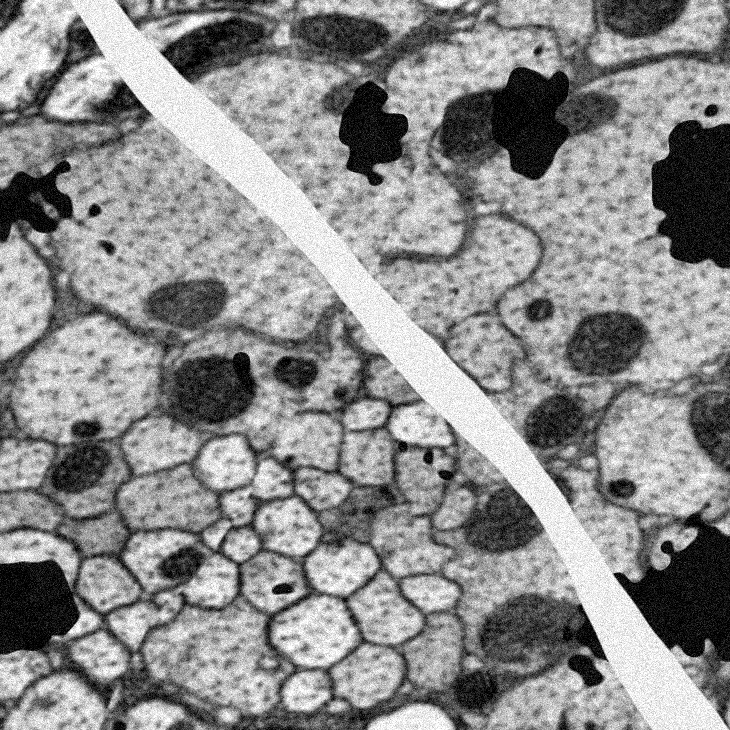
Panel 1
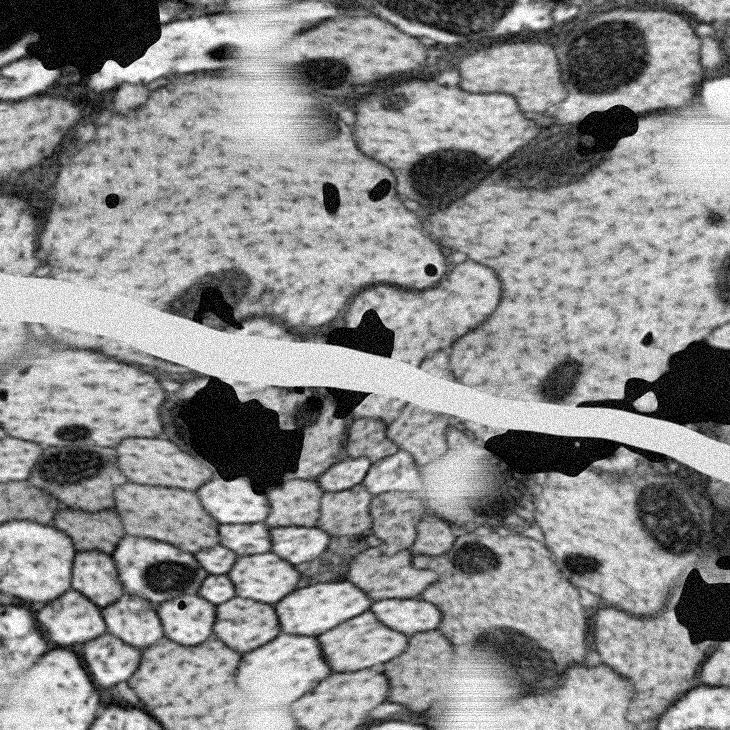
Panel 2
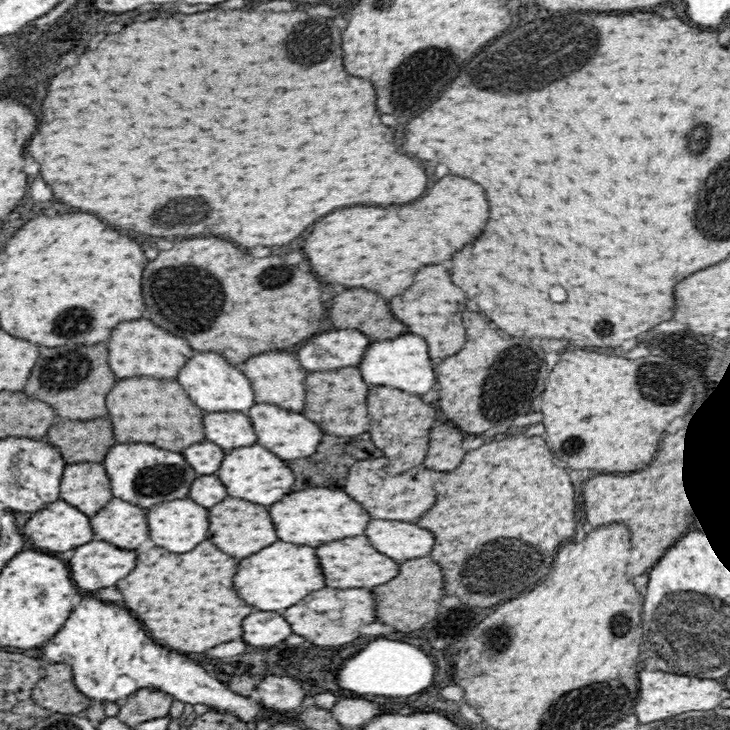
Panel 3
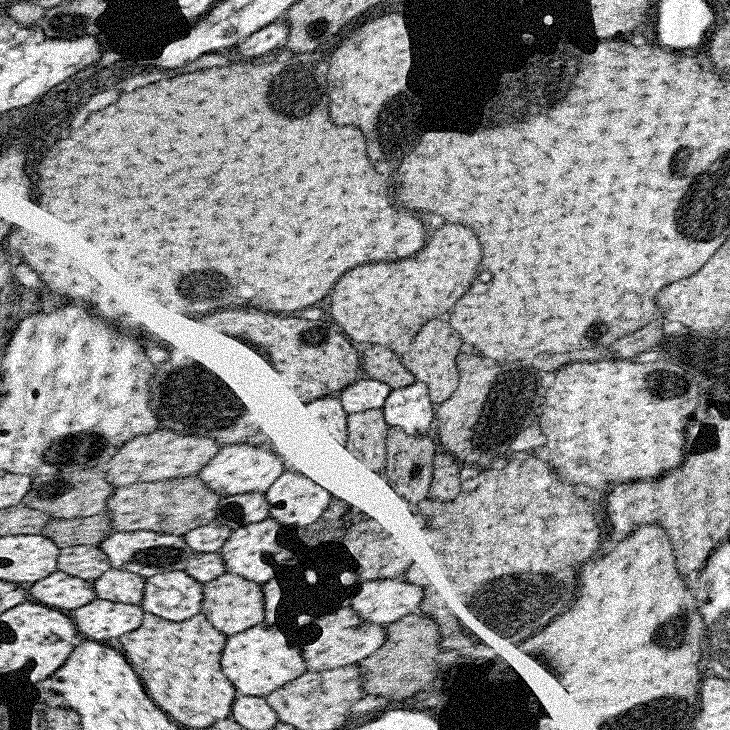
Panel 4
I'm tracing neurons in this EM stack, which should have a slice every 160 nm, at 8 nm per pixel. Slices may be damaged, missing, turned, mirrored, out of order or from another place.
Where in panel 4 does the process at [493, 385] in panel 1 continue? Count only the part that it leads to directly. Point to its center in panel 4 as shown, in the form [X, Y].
[434, 353]

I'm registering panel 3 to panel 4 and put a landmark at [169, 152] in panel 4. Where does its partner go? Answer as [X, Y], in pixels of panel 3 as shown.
[186, 84]

